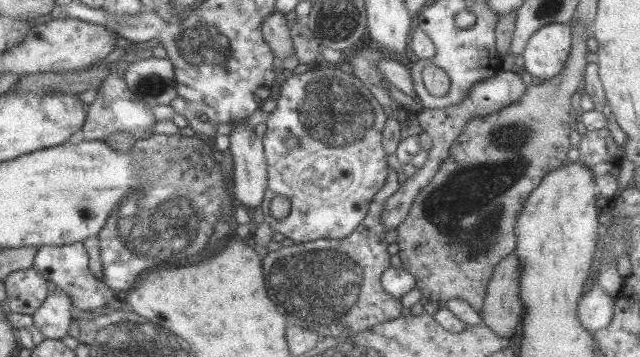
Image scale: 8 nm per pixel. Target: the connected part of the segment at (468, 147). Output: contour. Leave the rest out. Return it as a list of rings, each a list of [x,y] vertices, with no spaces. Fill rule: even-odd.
[[[575,17],[567,24],[570,27],[571,41],[563,69],[557,75],[542,80],[541,84],[527,85],[525,93],[507,107],[487,115],[471,117],[465,129],[458,133],[458,137],[449,146],[448,156],[441,162],[434,177],[417,193],[407,217],[396,225],[394,243],[398,246],[400,265],[414,277],[416,289],[429,302],[444,303],[449,298],[463,298],[479,313],[494,267],[511,254],[517,245],[514,223],[527,197],[549,171],[568,163],[568,136],[573,127],[569,121],[571,95],[580,91],[588,64],[585,60],[585,41],[592,35],[593,29],[582,28]]]

